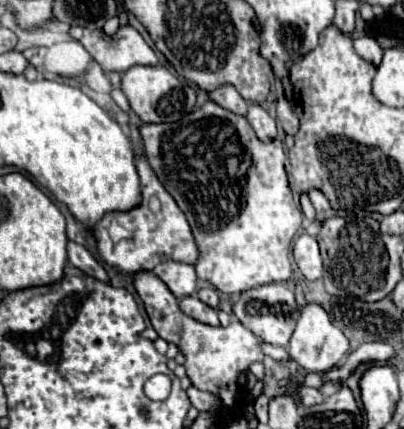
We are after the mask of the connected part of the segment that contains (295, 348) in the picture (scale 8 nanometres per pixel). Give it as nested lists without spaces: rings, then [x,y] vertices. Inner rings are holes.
[[[307,303],[305,307],[301,307],[301,317],[297,321],[297,327],[293,331],[293,337],[289,341],[289,355],[307,371],[317,371],[317,373],[325,373],[331,367],[339,365],[341,359],[345,357],[345,353],[349,351],[349,341],[347,337],[341,333],[341,329],[337,329],[327,311],[317,305],[317,303]]]

